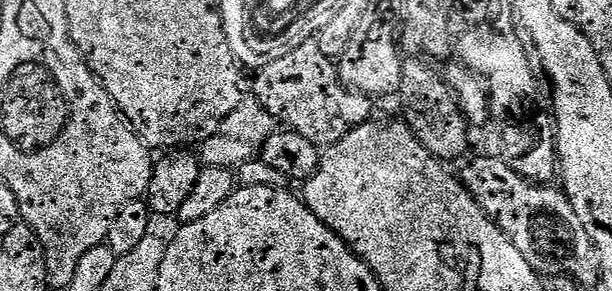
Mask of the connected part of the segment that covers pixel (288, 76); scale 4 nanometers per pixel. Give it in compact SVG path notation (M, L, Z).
M309 42L298 46L292 53L261 68L255 78L257 78L254 80L255 99L259 100L264 108L267 108L273 116L279 118L283 123L285 120L288 123L285 125L291 131L302 134L317 146L337 144L346 134L350 134L350 130L354 130L359 124L365 124L368 120L373 119L373 101L363 92L346 86L337 65L330 62L329 56L323 52L319 43Z

